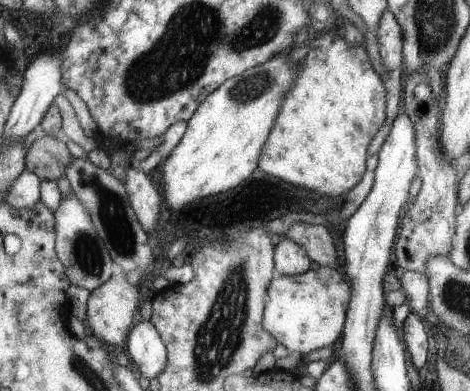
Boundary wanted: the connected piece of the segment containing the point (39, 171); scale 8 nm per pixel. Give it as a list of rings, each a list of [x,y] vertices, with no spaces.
[[[47,136],[36,139],[26,153],[26,168],[42,180],[56,180],[66,172],[73,157],[65,142]]]

